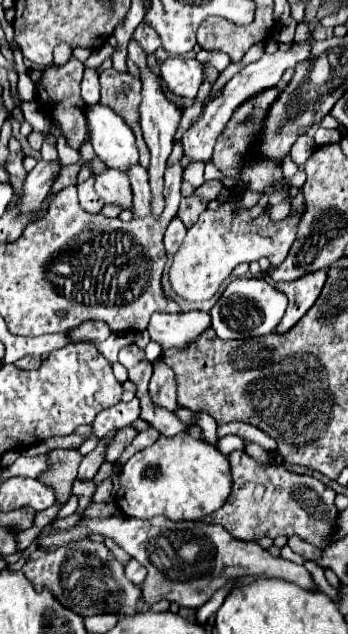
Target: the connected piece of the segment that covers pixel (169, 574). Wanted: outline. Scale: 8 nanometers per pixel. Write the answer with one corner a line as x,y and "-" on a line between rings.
127,515
105,517
105,519
89,519
71,529
59,529
51,533
39,535
39,547
51,549
65,545
73,539
89,537
91,533
99,533
103,537
111,537
117,545
121,545
133,559
137,559
145,569
147,577
143,583
143,601
153,605
161,599
175,601
181,607
201,607
211,599
215,589
225,585
233,577
257,575
257,577
275,577
289,583
295,583
303,589
315,591
315,583
311,581
311,573
297,563
291,563
283,557
273,557
265,549
261,549
255,541
239,541
231,537
221,525
207,525
203,521
169,521
167,517
153,519
135,519

